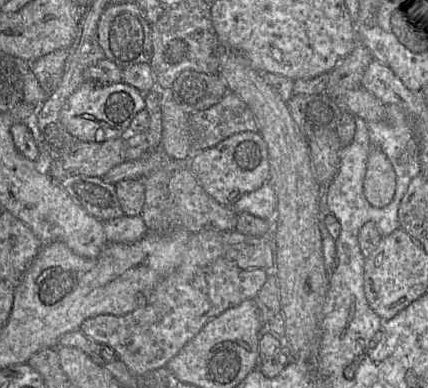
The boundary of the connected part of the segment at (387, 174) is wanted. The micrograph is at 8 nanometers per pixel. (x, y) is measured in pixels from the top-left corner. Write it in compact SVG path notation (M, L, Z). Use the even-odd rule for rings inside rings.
M371 145L367 159L363 191L366 200L376 208L387 206L396 189L396 174L384 152Z

